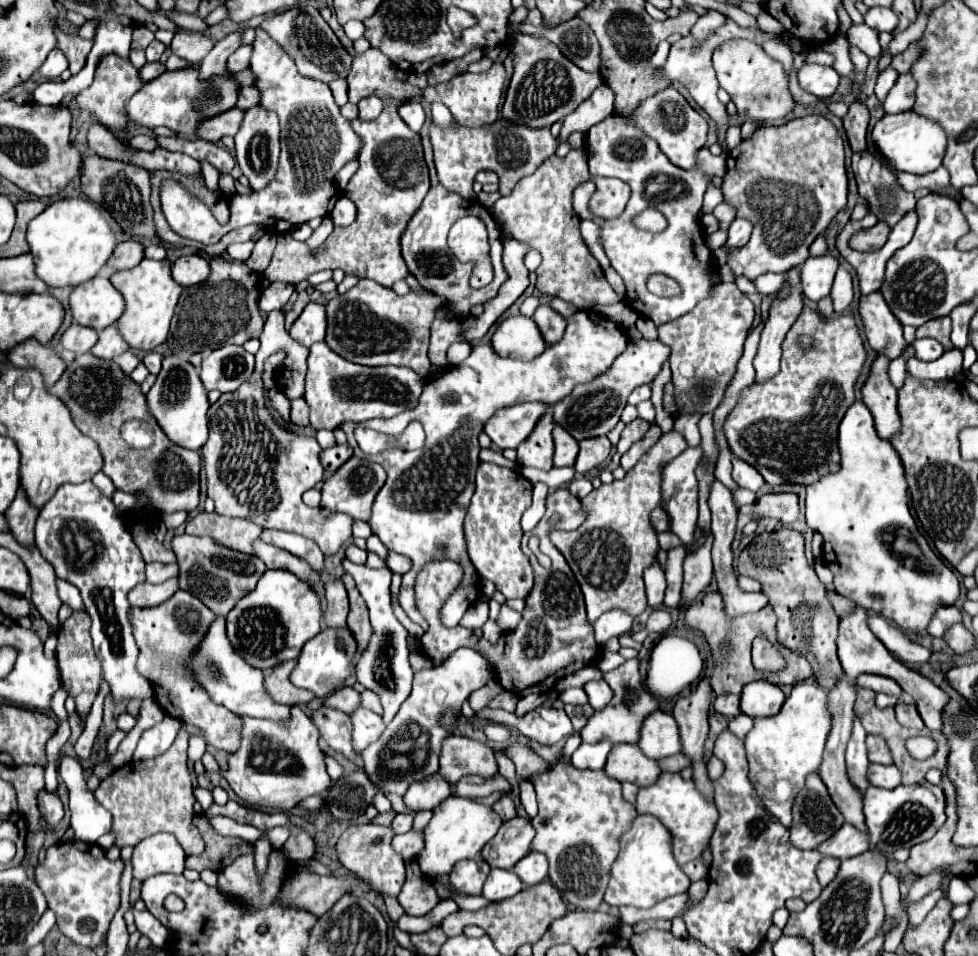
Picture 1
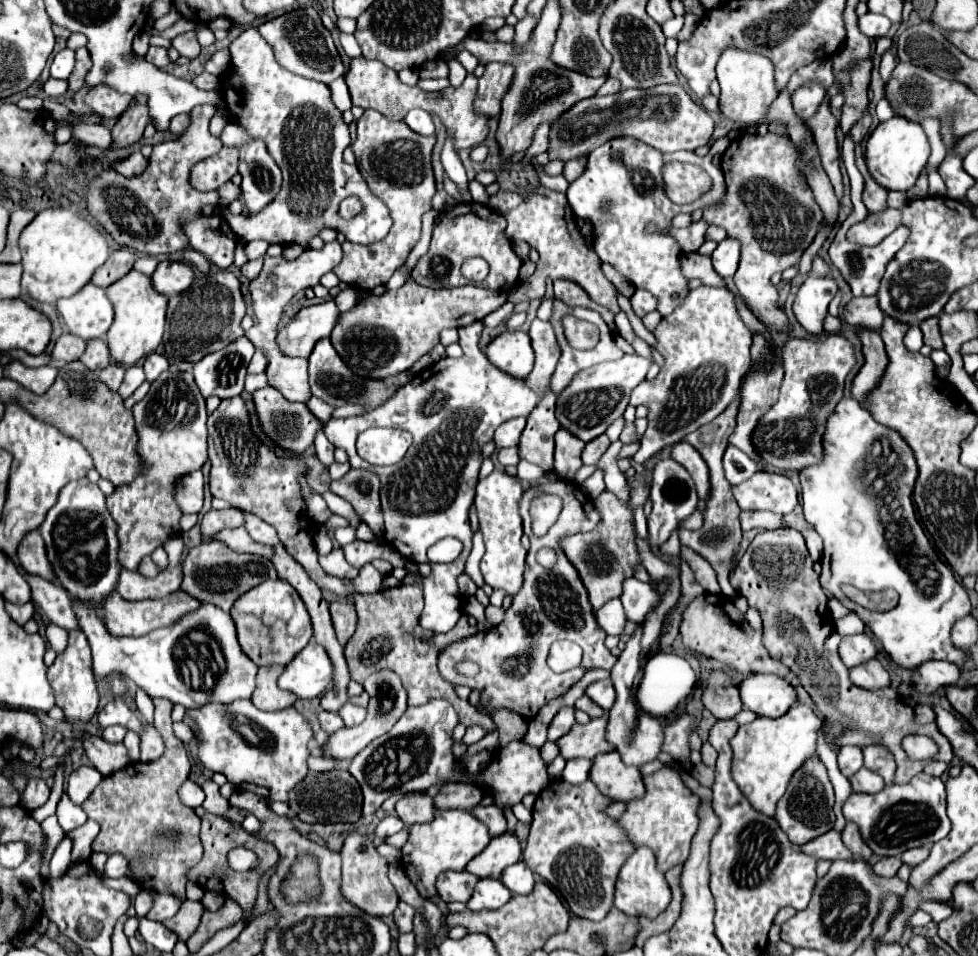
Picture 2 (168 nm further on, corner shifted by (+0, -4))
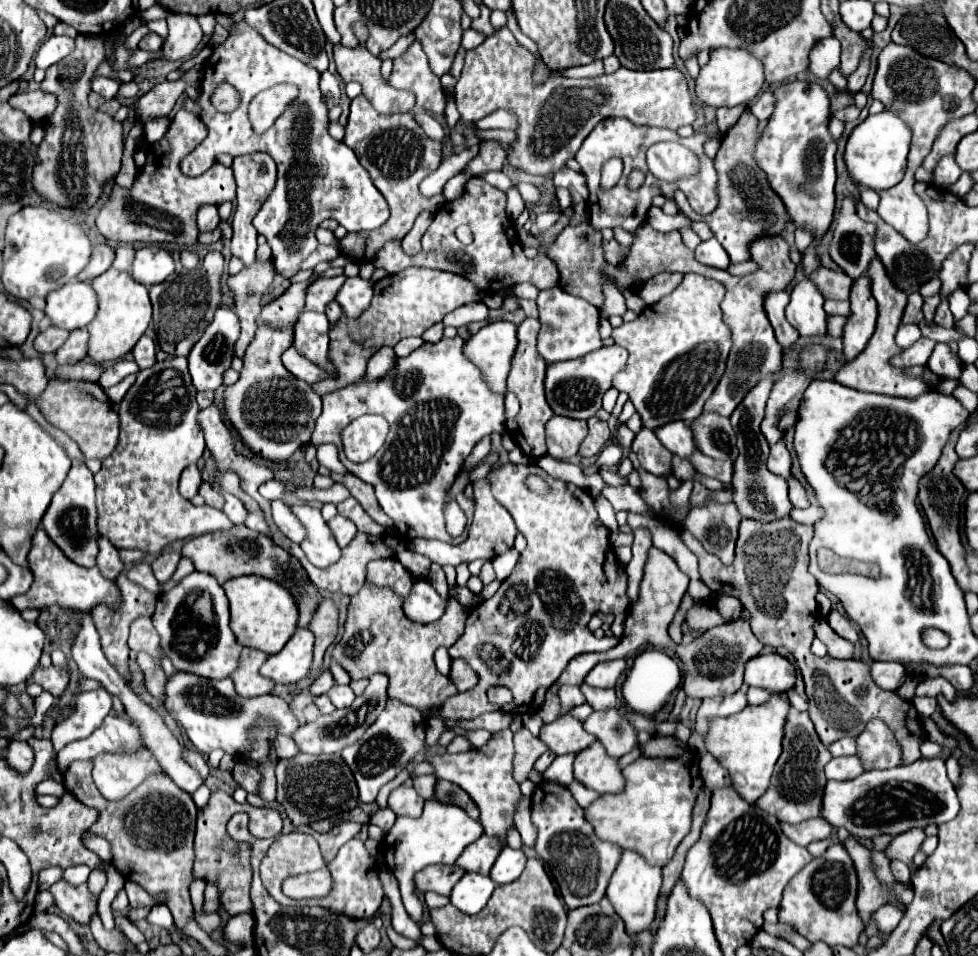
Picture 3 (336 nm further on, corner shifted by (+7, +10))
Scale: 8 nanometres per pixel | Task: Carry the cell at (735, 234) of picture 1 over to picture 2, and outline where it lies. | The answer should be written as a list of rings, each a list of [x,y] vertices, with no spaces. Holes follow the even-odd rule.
[[[726,238],[712,252],[714,270],[722,278],[732,278],[734,272],[736,272],[736,268],[738,268],[738,258],[740,258],[740,244],[736,240],[732,240],[732,238]]]

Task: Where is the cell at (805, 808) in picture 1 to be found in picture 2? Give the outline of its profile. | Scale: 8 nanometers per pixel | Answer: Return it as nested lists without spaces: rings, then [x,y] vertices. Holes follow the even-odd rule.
[[[814,754],[814,758],[808,758],[798,772],[794,772],[794,778],[790,780],[790,786],[786,788],[786,794],[778,800],[776,806],[776,816],[774,820],[780,824],[780,828],[788,834],[792,844],[806,844],[812,838],[828,832],[834,828],[834,788],[828,780],[828,772],[824,762],[818,758],[818,754]]]

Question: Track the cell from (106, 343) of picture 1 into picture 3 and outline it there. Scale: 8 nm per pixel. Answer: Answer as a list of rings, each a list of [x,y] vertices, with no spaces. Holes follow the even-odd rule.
[[[85,328],[73,330],[63,348],[57,352],[57,362],[59,364],[75,364],[83,358],[87,358],[87,342],[89,342],[89,332]]]

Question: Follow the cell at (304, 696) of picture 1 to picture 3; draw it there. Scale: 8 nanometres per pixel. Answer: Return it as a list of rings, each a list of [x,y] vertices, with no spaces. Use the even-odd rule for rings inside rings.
[[[243,648],[241,664],[239,668],[231,674],[235,682],[235,690],[245,696],[245,698],[255,698],[261,694],[269,694],[275,688],[275,682],[261,676],[259,668],[267,660],[267,654],[255,648]]]

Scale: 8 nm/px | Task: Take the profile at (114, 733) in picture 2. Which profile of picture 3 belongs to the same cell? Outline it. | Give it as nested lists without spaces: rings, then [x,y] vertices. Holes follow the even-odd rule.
[[[107,716],[91,736],[71,742],[59,752],[59,772],[65,774],[75,760],[91,760],[101,752],[135,752],[135,748],[141,748],[135,728],[119,716]]]

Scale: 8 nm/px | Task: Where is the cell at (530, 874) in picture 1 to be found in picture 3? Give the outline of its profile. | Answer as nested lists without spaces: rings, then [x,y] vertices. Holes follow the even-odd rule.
[[[505,846],[501,856],[495,860],[489,876],[499,886],[515,882],[521,876],[521,872],[525,870],[525,862],[527,862],[527,858],[525,858],[525,854],[521,850],[513,850],[513,848]]]

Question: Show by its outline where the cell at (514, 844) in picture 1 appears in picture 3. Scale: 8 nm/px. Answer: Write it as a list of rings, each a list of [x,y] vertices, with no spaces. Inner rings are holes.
[[[483,834],[479,840],[475,840],[475,844],[469,844],[463,850],[463,856],[459,856],[457,866],[461,866],[467,872],[489,874],[501,848],[503,848],[503,840],[499,836]]]

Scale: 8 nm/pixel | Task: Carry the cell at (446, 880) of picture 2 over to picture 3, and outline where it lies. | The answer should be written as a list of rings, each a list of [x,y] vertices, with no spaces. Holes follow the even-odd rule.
[[[435,864],[435,866],[427,866],[419,872],[419,876],[415,876],[415,884],[419,892],[437,892],[437,894],[451,894],[453,886],[461,880],[461,876],[465,874],[463,868],[459,866],[443,866],[443,864]]]

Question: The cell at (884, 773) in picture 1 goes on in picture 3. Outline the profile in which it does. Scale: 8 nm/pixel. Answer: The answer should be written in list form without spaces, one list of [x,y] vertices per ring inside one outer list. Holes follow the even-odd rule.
[[[841,756],[841,758],[833,758],[827,766],[825,766],[825,776],[829,780],[851,780],[857,778],[865,772],[863,762],[859,756]]]

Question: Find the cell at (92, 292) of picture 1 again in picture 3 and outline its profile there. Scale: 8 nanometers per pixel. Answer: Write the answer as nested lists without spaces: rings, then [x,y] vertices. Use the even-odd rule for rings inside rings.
[[[71,280],[57,288],[55,292],[47,294],[47,308],[45,314],[49,316],[53,326],[65,330],[85,328],[97,314],[99,302],[95,290],[89,282]]]

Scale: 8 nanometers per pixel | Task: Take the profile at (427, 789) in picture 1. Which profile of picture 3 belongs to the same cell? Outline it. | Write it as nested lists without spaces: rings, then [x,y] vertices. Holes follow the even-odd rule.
[[[401,784],[399,788],[395,788],[389,794],[389,808],[397,814],[397,816],[411,816],[411,818],[419,818],[423,812],[423,798],[415,792],[415,788],[411,784]]]

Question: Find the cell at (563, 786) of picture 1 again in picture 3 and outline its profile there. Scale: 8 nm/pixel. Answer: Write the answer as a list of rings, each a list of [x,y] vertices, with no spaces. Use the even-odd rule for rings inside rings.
[[[555,782],[537,784],[531,796],[531,822],[537,828],[533,848],[555,878],[567,908],[597,904],[605,896],[609,878],[621,860],[621,848],[613,842],[597,838],[569,788]]]

